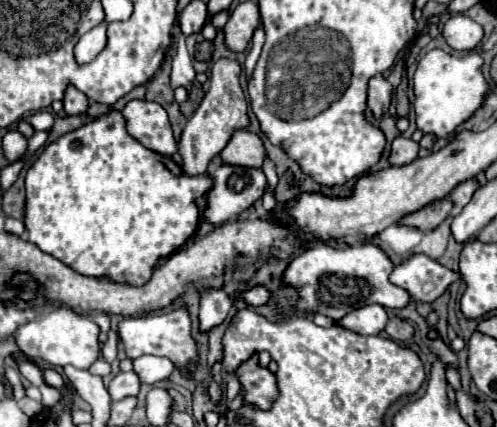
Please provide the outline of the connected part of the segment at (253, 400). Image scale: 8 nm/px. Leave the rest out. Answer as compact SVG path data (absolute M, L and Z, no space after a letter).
M252 354L248 362L242 362L234 372L240 380L240 396L244 406L252 406L258 410L270 410L272 402L278 398L278 386L276 386L276 374L268 368L262 368L258 362L258 356Z

